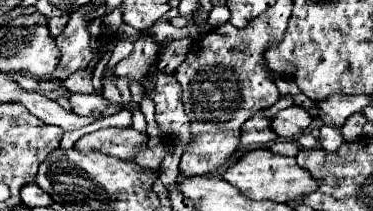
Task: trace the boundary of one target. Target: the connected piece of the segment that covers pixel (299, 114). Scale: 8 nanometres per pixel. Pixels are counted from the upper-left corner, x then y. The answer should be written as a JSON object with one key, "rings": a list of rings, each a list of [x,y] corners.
{"rings":[[[291,105],[273,117],[273,129],[277,131],[279,137],[291,139],[291,137],[299,137],[301,133],[305,133],[311,121],[313,119],[305,107]]]}

